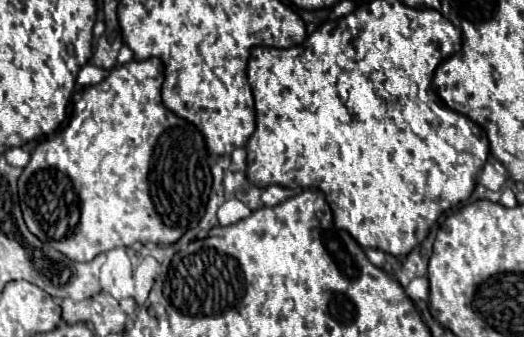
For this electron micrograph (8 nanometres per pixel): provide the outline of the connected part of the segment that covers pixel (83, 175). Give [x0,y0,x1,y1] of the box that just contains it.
[19,57,213,261]

